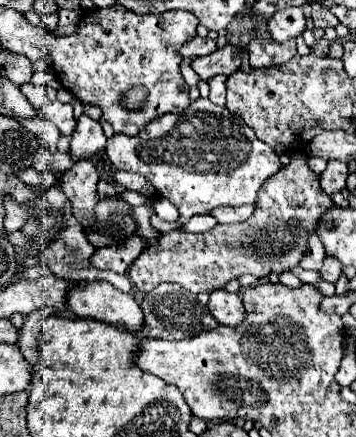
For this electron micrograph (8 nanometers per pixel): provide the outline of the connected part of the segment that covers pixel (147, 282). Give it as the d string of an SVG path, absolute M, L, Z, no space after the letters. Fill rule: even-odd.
M288 150L288 156L288 166L270 176L258 190L256 210L250 220L240 224L216 224L204 234L184 230L160 234L158 242L148 244L130 266L130 282L140 292L150 292L162 282L176 282L190 292L210 294L242 274L266 278L272 272L282 274L290 266L296 266L306 248L306 234L314 232L322 212L334 204L320 188L318 176L308 168L308 156L302 150Z

